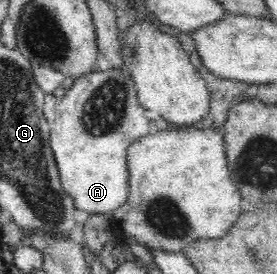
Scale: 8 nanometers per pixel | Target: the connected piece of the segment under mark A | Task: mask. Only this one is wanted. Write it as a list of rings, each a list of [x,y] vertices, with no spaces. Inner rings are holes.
[[[110,69],[102,72],[91,73],[84,77],[78,78],[73,83],[73,86],[67,90],[63,98],[57,101],[56,118],[50,127],[50,145],[52,148],[53,159],[56,161],[56,169],[58,170],[62,192],[73,200],[75,210],[85,211],[85,213],[96,215],[112,215],[120,208],[123,208],[129,191],[129,174],[127,169],[127,150],[135,141],[150,135],[149,122],[150,119],[145,116],[146,110],[139,104],[137,91],[135,90],[134,82],[126,70]]]

